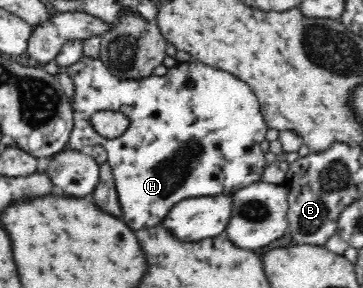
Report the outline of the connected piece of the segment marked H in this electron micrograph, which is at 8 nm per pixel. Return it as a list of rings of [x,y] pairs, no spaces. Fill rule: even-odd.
[[[83,56],[80,62],[69,66],[67,73],[75,84],[75,97],[73,98],[72,104],[75,127],[69,140],[68,150],[83,150],[88,145],[100,145],[107,151],[107,162],[112,168],[112,173],[114,173],[119,199],[122,209],[124,209],[122,220],[126,220],[126,224],[130,224],[134,230],[144,230],[144,228],[158,226],[160,220],[162,220],[162,216],[166,216],[166,212],[170,212],[173,206],[181,200],[194,199],[196,196],[198,198],[204,198],[216,195],[230,195],[236,192],[238,188],[242,188],[243,185],[248,185],[252,181],[262,179],[264,166],[267,164],[267,161],[264,157],[264,152],[262,152],[260,142],[266,138],[266,131],[269,128],[266,124],[265,116],[262,114],[261,104],[255,92],[248,84],[242,82],[242,80],[238,80],[234,75],[222,70],[216,70],[216,68],[212,68],[210,65],[192,59],[178,62],[174,67],[169,68],[164,76],[152,75],[140,80],[124,80],[110,72],[101,59],[91,59],[87,56]],[[106,109],[122,112],[128,118],[126,130],[120,136],[116,136],[116,138],[106,138],[98,134],[93,129],[92,123],[90,123],[90,115],[94,111]]]

